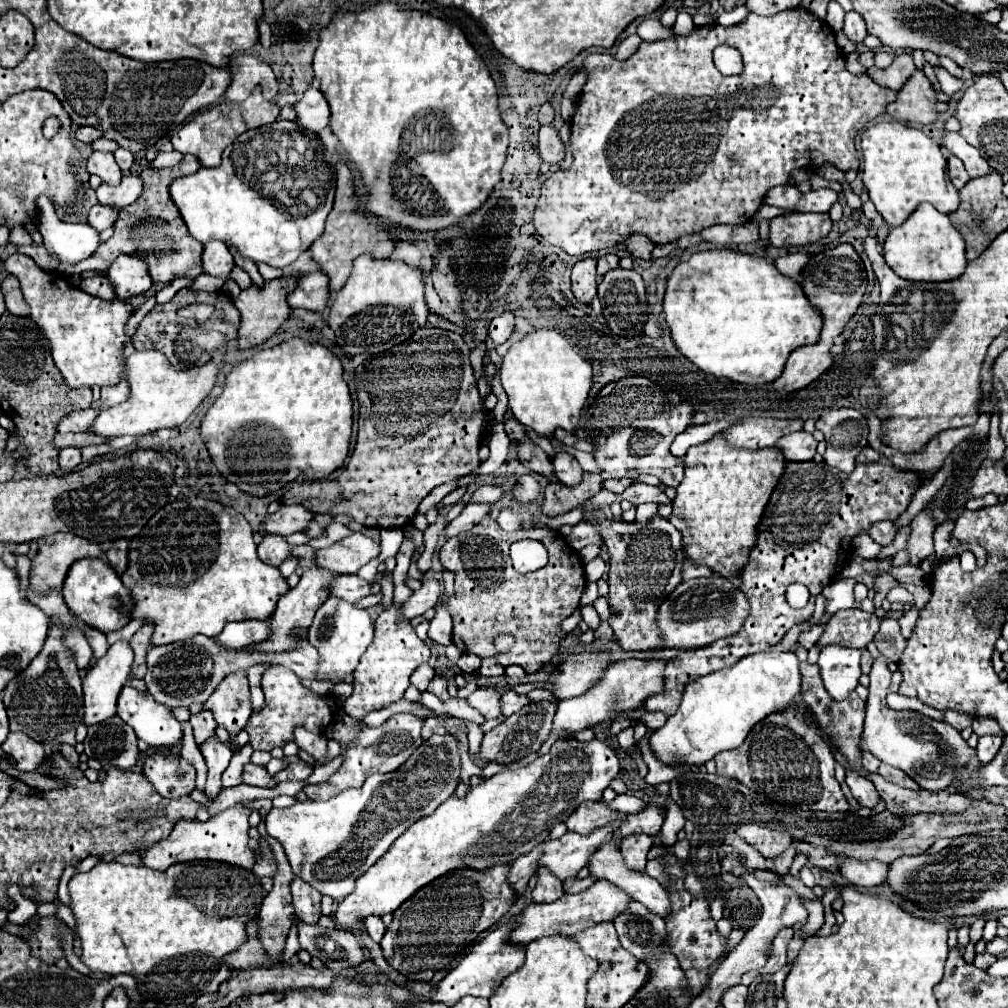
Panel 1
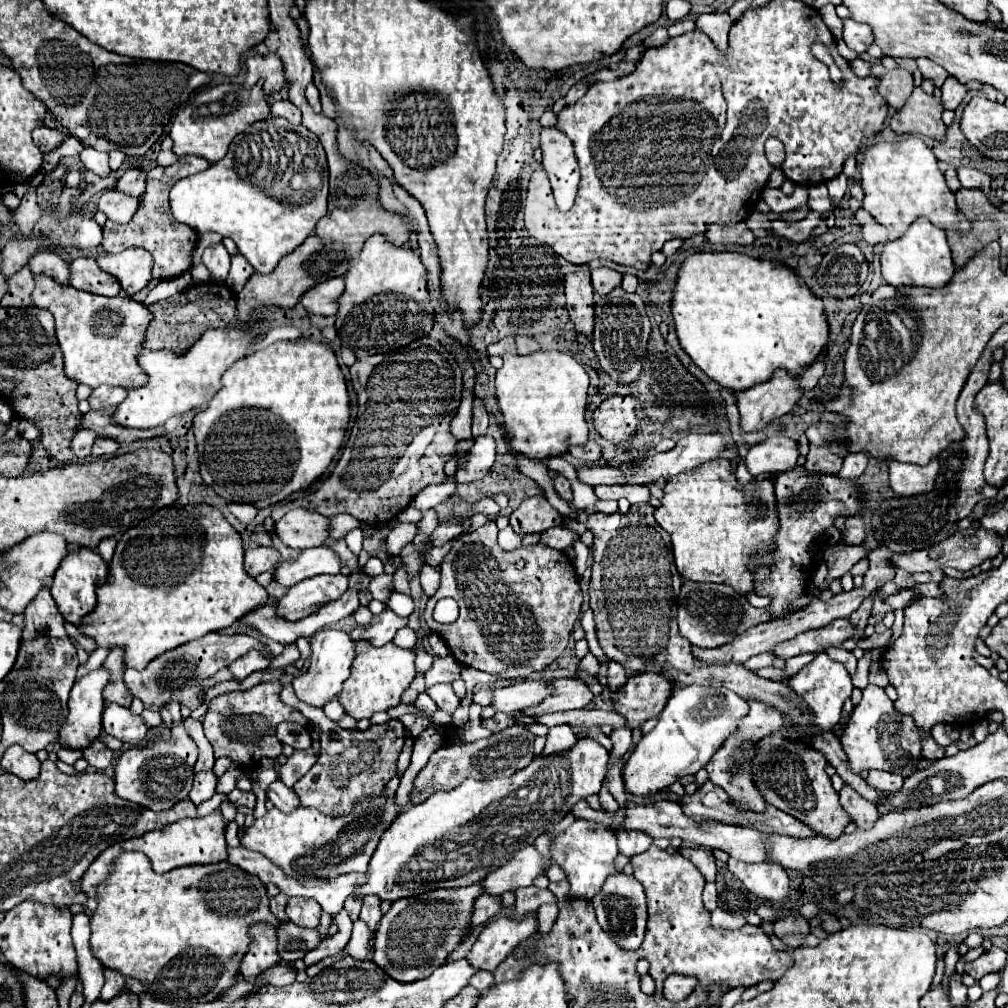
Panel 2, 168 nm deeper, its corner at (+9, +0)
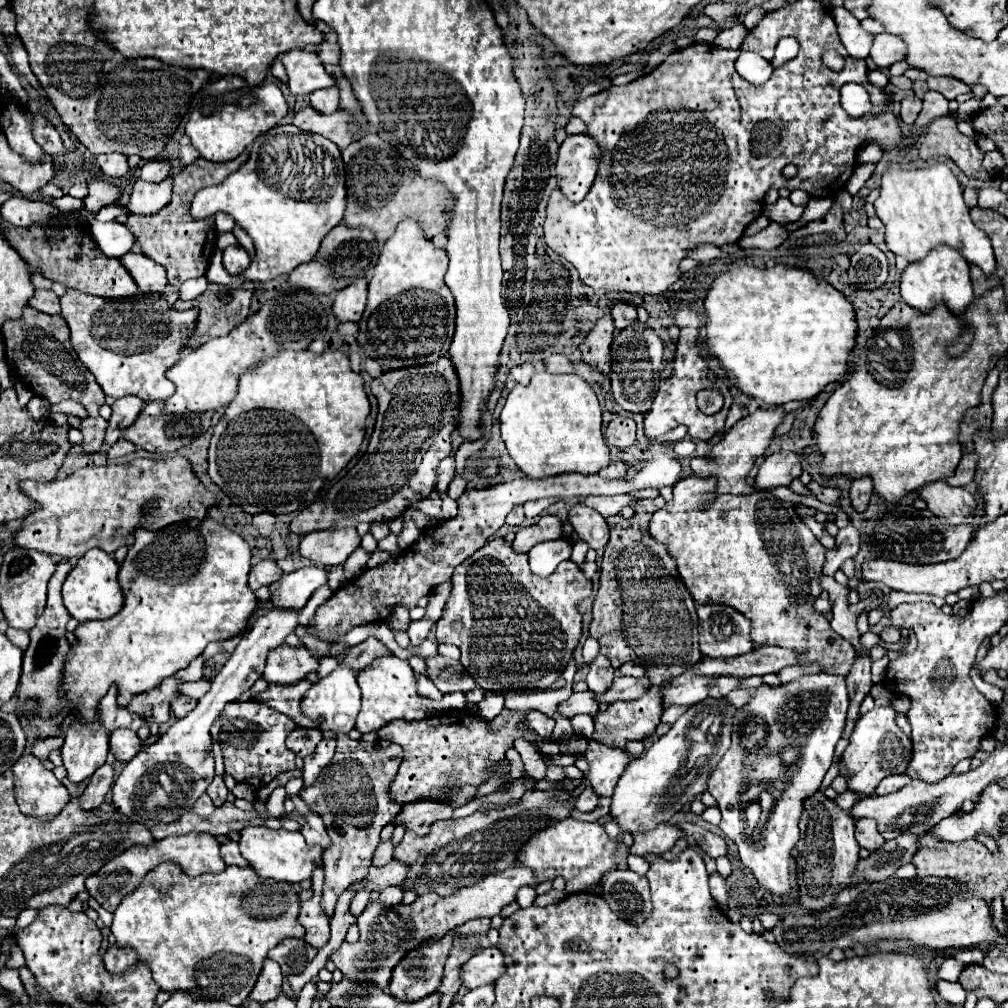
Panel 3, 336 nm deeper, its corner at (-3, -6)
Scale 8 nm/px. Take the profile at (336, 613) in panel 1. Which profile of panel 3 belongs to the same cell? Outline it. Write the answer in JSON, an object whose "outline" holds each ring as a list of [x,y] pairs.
{"outline":[[[338,659],[338,667],[306,691],[302,699],[302,711],[318,725],[318,729],[350,733],[354,729],[354,719],[360,711],[360,687],[356,683],[356,671],[352,671],[350,667],[344,667],[342,659]]]}

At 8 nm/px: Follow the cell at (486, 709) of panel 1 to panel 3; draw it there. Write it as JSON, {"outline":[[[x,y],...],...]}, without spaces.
{"outline":[[[584,691],[584,693],[572,693],[568,699],[558,703],[558,713],[562,717],[574,717],[578,713],[586,713],[590,717],[594,717],[598,713],[598,705],[594,701],[592,691]]]}

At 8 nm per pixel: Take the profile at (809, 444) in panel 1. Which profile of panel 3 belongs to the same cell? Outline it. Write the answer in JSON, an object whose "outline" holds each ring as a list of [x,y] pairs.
{"outline":[[[778,451],[766,457],[758,469],[754,485],[758,489],[770,489],[776,485],[788,485],[802,473],[802,455],[794,451]]]}

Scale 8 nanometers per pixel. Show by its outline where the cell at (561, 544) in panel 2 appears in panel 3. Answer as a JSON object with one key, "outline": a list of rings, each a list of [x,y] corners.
{"outline":[[[566,537],[538,543],[528,551],[530,569],[540,577],[548,577],[558,567],[558,563],[570,559],[570,555],[572,555],[572,543]]]}

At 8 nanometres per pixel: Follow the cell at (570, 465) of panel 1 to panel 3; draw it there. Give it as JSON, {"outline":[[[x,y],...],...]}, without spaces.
{"outline":[[[576,503],[576,505],[572,505],[572,509],[568,513],[568,521],[572,523],[574,531],[584,541],[588,541],[588,545],[592,549],[598,551],[598,549],[606,547],[608,525],[606,525],[606,519],[598,511],[592,511],[590,507],[584,507],[582,503]]]}

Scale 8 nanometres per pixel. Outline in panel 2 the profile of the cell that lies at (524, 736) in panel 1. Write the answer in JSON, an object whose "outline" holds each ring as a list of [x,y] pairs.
{"outline":[[[512,725],[500,733],[494,733],[488,739],[480,739],[474,743],[462,743],[462,745],[448,745],[440,747],[432,753],[428,765],[416,775],[414,779],[414,793],[412,805],[424,803],[432,793],[438,791],[452,791],[456,789],[464,779],[476,779],[476,781],[488,781],[496,777],[510,777],[524,767],[530,765],[534,759],[534,735],[524,725]]]}

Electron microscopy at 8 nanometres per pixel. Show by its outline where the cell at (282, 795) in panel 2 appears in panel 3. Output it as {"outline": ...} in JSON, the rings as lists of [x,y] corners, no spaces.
{"outline":[[[294,795],[292,797],[292,803],[294,803],[294,811],[298,811],[302,817],[304,817],[304,823],[300,827],[300,833],[304,835],[306,843],[308,845],[320,845],[320,847],[328,847],[330,845],[330,839],[328,839],[328,833],[326,833],[326,827],[322,823],[322,817],[318,813],[314,813],[302,799],[300,795]]]}

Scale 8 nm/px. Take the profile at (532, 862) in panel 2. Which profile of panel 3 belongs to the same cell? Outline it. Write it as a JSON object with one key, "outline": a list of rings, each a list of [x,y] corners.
{"outline":[[[510,867],[506,871],[498,871],[494,875],[484,877],[472,887],[462,887],[454,895],[440,897],[436,893],[428,893],[418,897],[414,903],[404,905],[382,905],[380,901],[372,901],[366,905],[364,913],[358,917],[360,941],[358,943],[344,943],[330,959],[334,961],[336,969],[344,975],[358,979],[358,981],[374,981],[378,987],[386,987],[390,981],[390,973],[396,963],[414,947],[428,939],[440,939],[450,929],[474,919],[474,917],[494,917],[506,905],[516,901],[516,893],[522,887],[536,887],[538,879],[530,867]]]}

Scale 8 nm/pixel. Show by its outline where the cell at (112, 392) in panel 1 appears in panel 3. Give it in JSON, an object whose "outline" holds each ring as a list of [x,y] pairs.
{"outline":[[[126,395],[126,397],[116,399],[116,403],[112,405],[110,427],[108,427],[104,438],[106,447],[112,447],[118,441],[120,429],[124,429],[124,427],[128,427],[130,423],[136,421],[142,407],[144,407],[144,401],[140,397],[136,397],[136,395]]]}

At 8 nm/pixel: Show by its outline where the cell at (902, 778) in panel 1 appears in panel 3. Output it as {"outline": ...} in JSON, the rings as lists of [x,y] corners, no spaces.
{"outline":[[[890,775],[890,777],[884,777],[880,781],[880,785],[876,787],[876,795],[888,795],[888,793],[894,793],[898,789],[902,789],[904,785],[908,785],[912,781],[912,777],[908,775]]]}

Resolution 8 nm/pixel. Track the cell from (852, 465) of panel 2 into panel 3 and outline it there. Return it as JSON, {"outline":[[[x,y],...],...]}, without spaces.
{"outline":[[[860,477],[860,479],[852,481],[850,499],[852,499],[852,505],[856,511],[864,511],[868,507],[870,495],[872,495],[872,479],[870,477]]]}

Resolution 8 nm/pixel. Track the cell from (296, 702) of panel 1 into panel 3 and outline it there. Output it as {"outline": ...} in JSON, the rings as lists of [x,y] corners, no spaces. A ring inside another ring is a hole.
{"outline":[[[232,701],[224,707],[224,711],[218,715],[216,723],[212,723],[212,739],[220,743],[224,753],[224,763],[228,763],[228,771],[236,775],[238,783],[248,783],[254,789],[260,789],[268,785],[278,773],[296,769],[294,753],[288,753],[286,737],[296,727],[296,723],[286,717],[284,713],[268,707],[260,701]],[[240,719],[250,721],[252,725],[240,725]]]}

